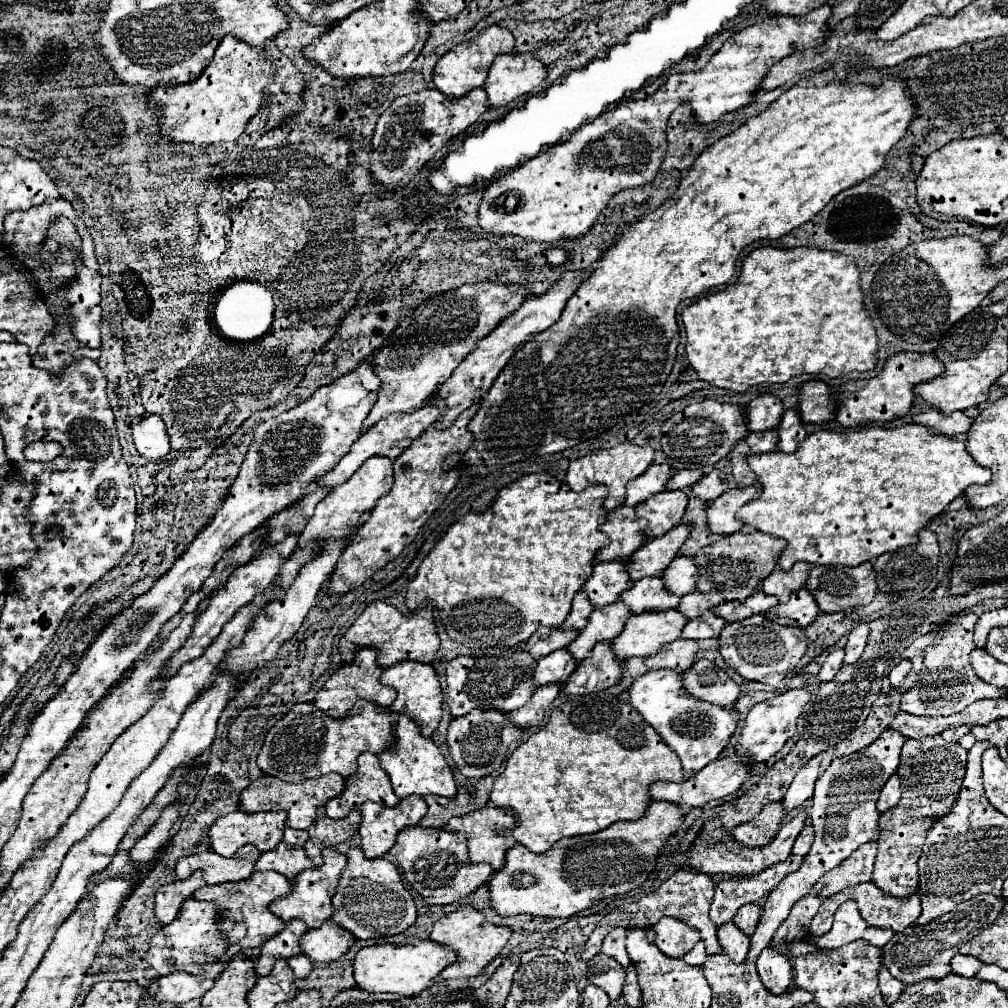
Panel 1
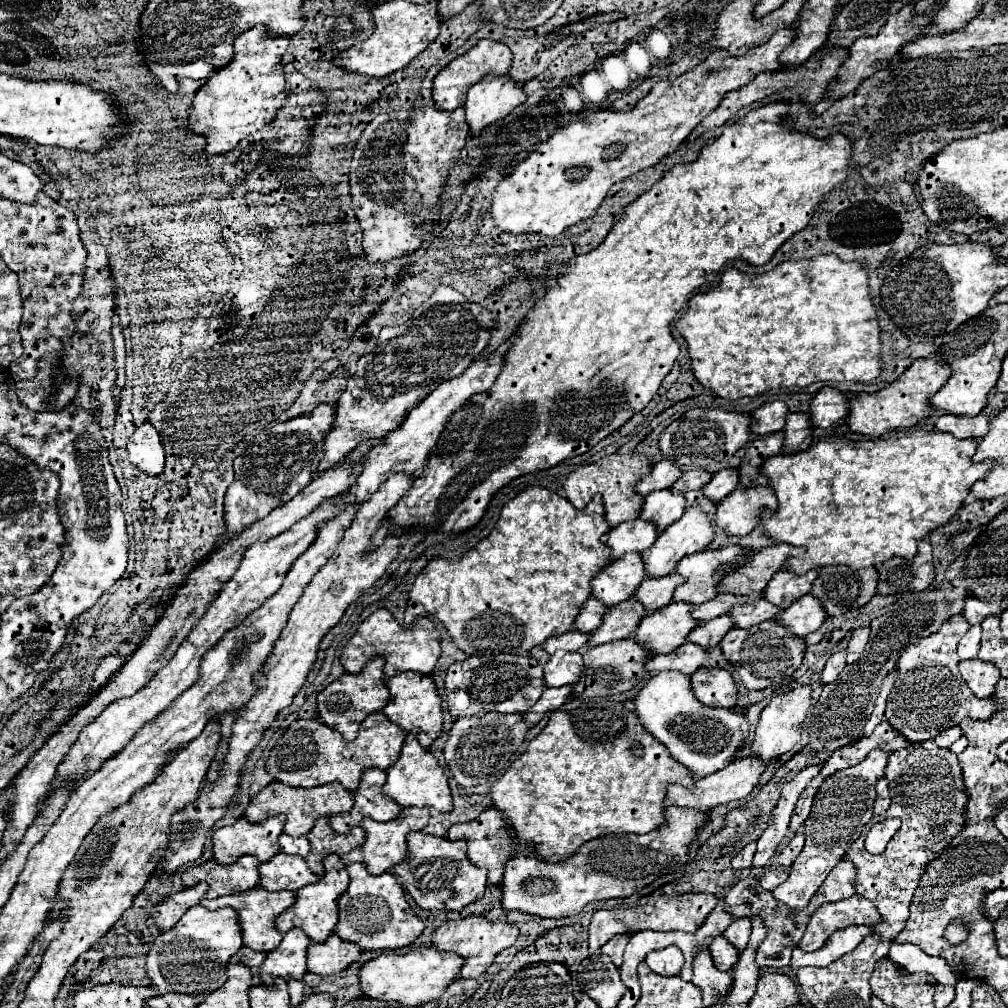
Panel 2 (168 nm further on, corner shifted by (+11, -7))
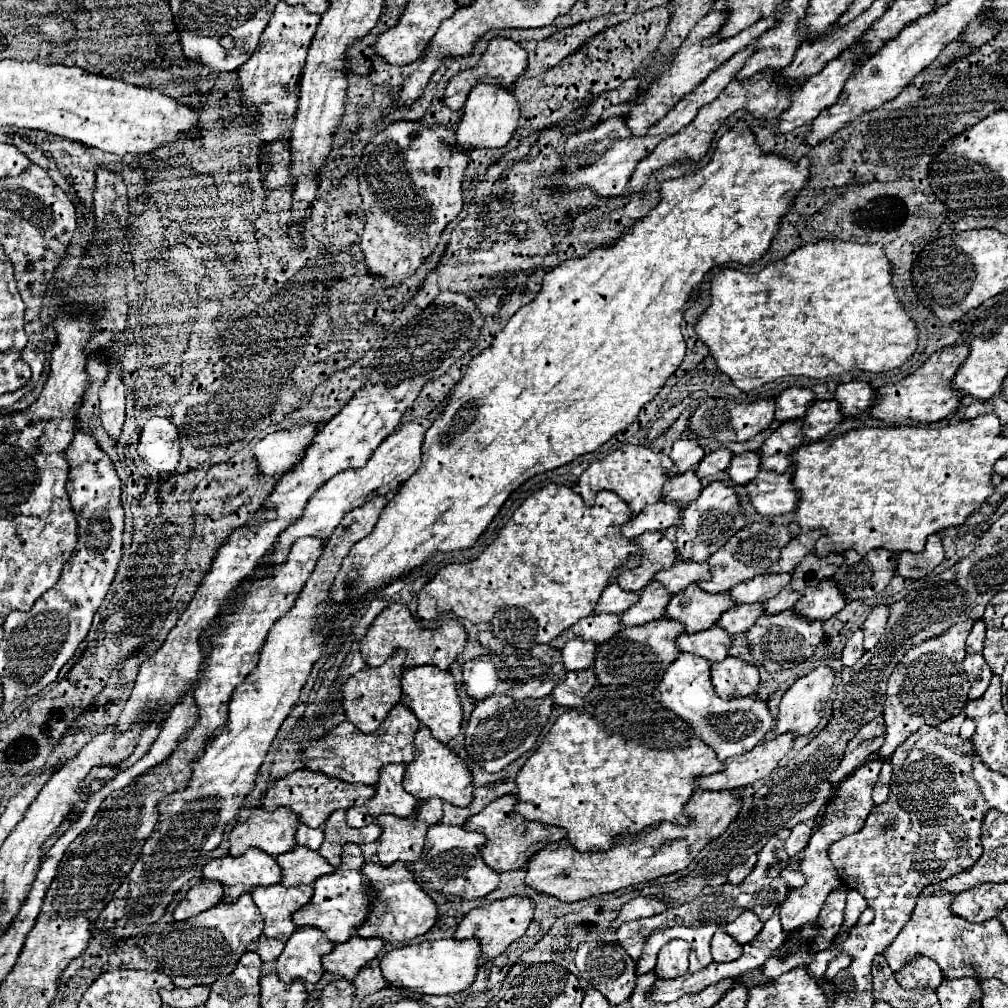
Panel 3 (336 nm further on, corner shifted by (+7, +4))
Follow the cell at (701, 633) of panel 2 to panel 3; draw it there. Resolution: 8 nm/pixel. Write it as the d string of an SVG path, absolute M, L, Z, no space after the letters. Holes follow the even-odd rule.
M742 604L742 606L734 606L728 612L724 612L724 616L720 616L720 620L716 622L716 626L724 628L728 634L738 634L738 632L746 632L756 618L764 612L764 604Z

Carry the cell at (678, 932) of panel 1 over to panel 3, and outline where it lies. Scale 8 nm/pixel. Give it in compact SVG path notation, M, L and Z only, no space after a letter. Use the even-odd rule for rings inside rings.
M670 940L660 948L656 960L656 974L660 978L678 978L688 972L690 944L684 940Z

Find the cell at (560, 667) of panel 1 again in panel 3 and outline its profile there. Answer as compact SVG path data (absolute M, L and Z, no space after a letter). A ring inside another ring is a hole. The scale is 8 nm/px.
M572 638L566 642L566 646L560 652L562 652L562 662L564 662L566 672L584 670L584 668L592 668L594 664L596 644L586 642L582 638Z

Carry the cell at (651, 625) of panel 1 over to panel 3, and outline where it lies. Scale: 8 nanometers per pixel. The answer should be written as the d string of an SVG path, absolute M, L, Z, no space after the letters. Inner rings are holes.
M690 584L682 592L674 594L664 610L664 618L684 624L686 634L694 634L712 628L722 612L736 606L732 598L724 594L708 594L696 584Z

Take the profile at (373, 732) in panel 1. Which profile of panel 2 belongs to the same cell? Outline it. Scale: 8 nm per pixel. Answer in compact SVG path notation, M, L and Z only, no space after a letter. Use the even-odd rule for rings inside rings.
M370 715L368 721L370 725L362 727L358 737L348 743L336 729L330 729L320 721L298 719L286 729L280 745L270 751L266 769L276 781L292 787L318 787L336 781L344 789L356 791L364 769L390 769L396 763L406 737L406 731L400 725L388 719L382 721L380 715Z

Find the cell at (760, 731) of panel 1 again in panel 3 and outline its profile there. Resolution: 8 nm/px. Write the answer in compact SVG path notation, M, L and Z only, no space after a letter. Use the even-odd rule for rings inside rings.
M818 666L816 670L812 670L810 674L798 678L782 696L780 706L778 706L778 718L776 718L776 728L774 734L786 734L792 732L796 736L808 736L818 722L822 720L822 710L824 710L824 702L830 694L830 688L834 684L834 674L828 666Z

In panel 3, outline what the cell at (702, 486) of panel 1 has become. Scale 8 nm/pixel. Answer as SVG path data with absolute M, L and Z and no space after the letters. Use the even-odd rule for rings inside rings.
M742 452L732 458L732 464L726 468L728 478L734 484L748 484L752 476L760 472L760 454L758 452Z

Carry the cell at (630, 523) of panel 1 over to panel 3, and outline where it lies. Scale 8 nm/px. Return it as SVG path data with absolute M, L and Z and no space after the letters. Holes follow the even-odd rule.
M656 502L644 508L638 516L630 518L622 528L622 536L628 540L634 540L636 536L644 532L662 532L670 526L674 526L680 518L680 506L678 504L666 504L666 502Z

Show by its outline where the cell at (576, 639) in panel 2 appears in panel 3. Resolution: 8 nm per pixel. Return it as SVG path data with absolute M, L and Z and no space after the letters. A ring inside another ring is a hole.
M590 614L570 630L582 640L592 640L600 644L612 638L620 628L620 618L616 614Z

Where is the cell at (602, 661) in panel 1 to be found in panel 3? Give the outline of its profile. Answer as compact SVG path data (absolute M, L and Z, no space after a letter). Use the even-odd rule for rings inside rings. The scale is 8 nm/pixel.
M660 618L642 626L632 626L632 628L622 628L616 636L612 636L608 642L598 644L596 648L596 662L594 662L594 672L598 684L614 684L614 686L624 686L624 684L646 684L652 680L660 680L664 670L672 660L678 656L678 648L674 646L676 636L684 632L684 626L680 622Z

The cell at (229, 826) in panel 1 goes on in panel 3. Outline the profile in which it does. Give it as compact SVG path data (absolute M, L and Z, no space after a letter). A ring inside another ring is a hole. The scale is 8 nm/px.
M256 808L246 822L238 822L228 834L230 856L242 856L248 848L260 848L270 856L278 856L294 848L296 828L300 820L290 808L266 812Z

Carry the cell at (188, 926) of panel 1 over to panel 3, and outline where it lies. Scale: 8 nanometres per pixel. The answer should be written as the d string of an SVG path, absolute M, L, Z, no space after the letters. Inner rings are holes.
M250 894L240 896L236 902L218 902L184 922L176 922L172 932L162 932L158 940L158 968L168 974L174 986L190 988L196 984L214 984L220 976L228 976L246 946L262 934L262 914L252 902Z

